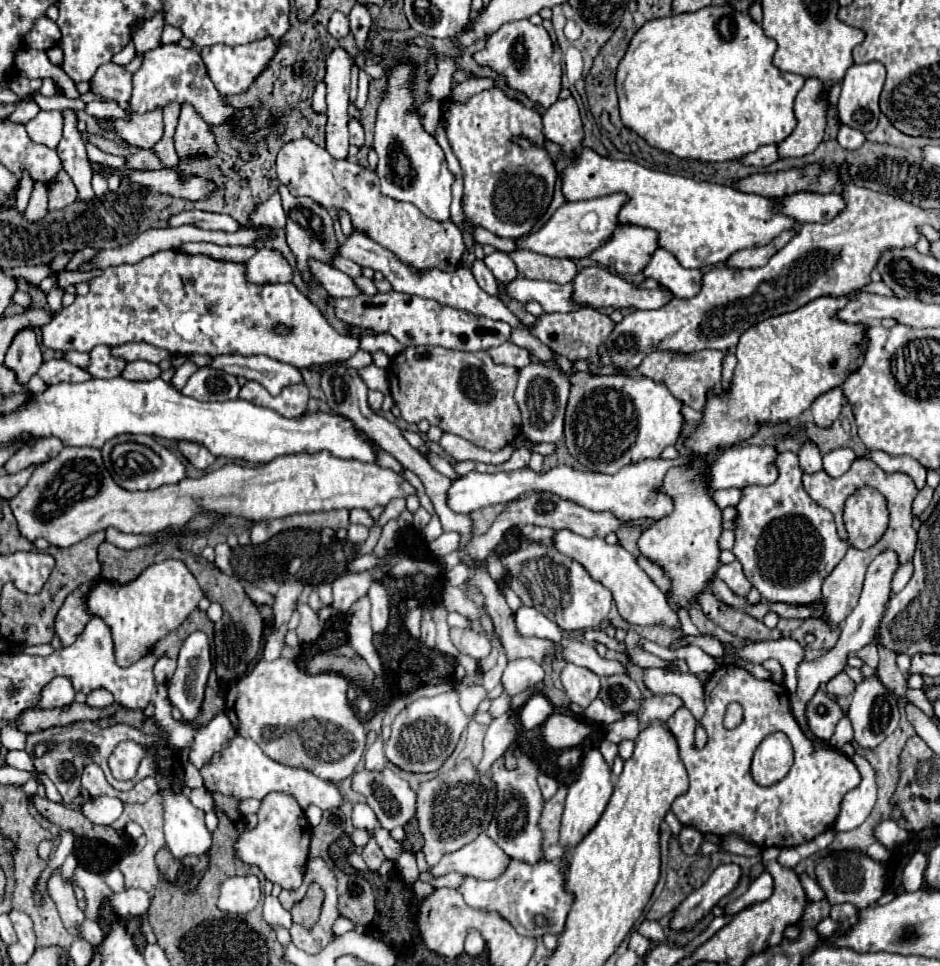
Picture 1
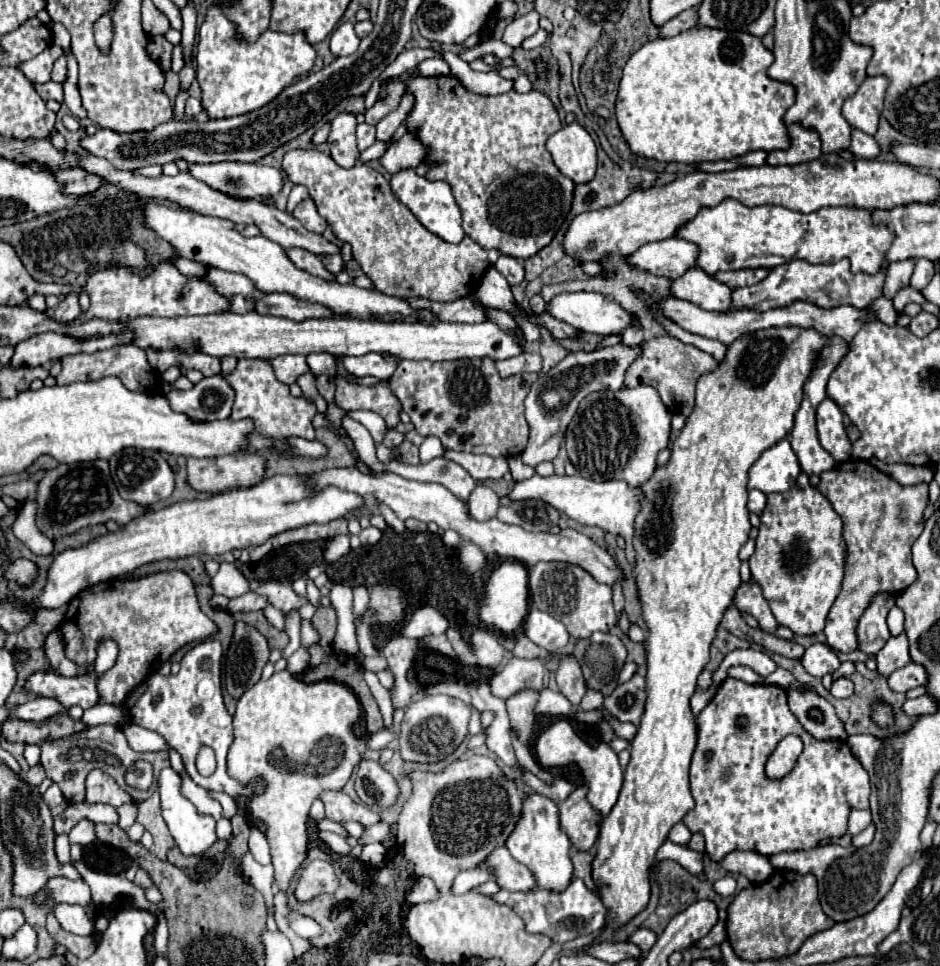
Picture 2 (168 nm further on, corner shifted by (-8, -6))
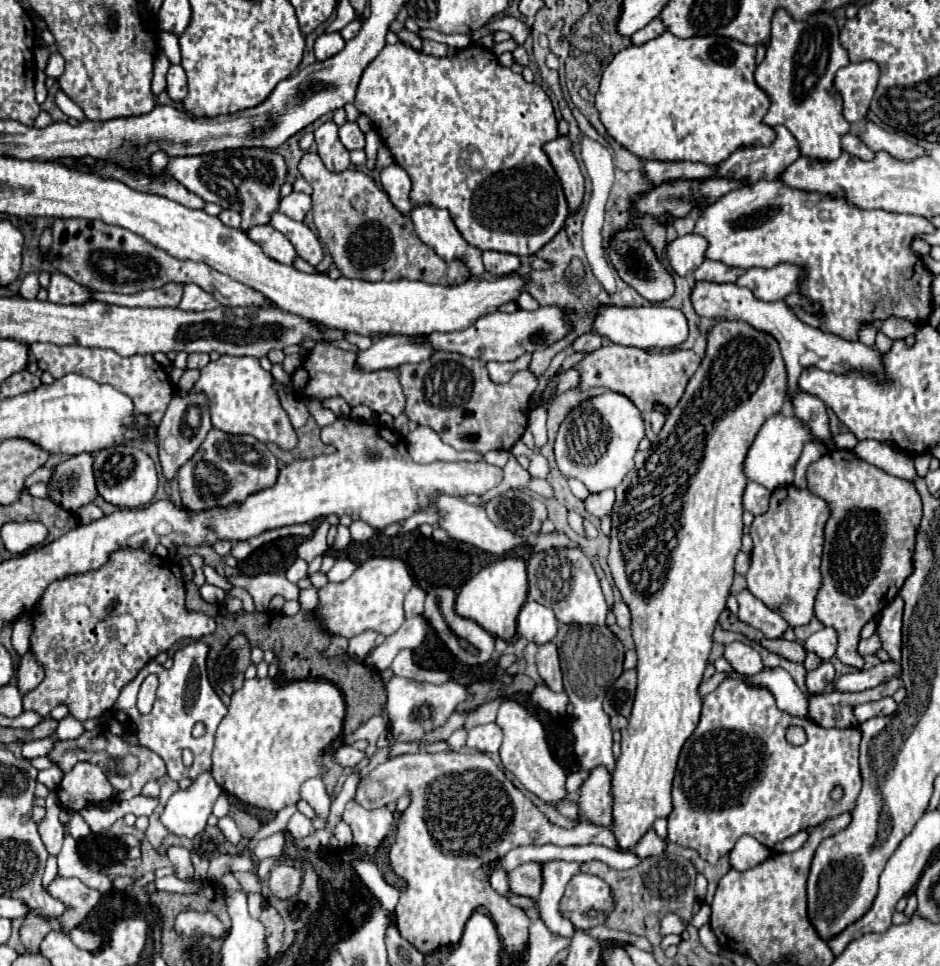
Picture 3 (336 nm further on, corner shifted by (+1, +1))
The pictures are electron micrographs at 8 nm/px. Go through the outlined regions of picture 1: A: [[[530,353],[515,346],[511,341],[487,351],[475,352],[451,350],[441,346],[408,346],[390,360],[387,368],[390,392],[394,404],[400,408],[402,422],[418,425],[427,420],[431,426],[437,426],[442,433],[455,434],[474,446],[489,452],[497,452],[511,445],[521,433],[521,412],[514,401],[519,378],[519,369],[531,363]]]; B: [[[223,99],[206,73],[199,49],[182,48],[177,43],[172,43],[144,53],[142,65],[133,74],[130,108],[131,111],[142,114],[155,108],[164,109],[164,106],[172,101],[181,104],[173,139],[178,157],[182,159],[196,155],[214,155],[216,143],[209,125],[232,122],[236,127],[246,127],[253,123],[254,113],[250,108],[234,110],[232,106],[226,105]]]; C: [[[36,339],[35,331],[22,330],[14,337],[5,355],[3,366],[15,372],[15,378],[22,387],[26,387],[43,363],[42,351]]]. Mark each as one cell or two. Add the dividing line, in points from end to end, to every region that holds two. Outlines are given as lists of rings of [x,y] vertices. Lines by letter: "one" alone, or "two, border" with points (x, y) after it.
A: two, border (487, 351), (487, 354), (495, 363), (512, 365), (518, 369)
B: two, border (181, 105), (184, 102), (188, 102), (209, 124)
C: one

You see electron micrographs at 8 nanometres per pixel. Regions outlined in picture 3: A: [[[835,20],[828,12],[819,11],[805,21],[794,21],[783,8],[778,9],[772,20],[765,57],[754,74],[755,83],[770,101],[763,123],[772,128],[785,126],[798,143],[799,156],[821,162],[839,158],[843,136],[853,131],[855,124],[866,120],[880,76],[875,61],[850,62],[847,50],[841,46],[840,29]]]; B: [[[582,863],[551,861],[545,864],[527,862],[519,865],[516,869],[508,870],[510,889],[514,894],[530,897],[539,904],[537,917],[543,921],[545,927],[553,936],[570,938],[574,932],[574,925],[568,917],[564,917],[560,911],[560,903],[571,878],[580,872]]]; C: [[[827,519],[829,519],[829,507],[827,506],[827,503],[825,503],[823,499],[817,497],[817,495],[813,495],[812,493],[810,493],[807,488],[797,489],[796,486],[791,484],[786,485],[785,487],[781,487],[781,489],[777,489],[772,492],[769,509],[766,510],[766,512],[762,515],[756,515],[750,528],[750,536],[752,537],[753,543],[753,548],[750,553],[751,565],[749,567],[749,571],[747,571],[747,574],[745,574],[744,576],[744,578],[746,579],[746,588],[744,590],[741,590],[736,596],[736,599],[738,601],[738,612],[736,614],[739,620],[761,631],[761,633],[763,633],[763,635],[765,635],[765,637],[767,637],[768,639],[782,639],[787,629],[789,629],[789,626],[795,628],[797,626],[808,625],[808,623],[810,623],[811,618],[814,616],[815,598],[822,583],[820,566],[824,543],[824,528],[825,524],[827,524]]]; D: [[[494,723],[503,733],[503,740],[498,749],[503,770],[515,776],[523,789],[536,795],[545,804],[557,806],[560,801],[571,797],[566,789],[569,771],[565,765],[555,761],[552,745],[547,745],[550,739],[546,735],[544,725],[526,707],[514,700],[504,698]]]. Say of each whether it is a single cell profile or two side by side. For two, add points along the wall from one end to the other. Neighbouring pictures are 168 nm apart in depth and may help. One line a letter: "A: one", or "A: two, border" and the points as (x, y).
A: two, border (850, 62), (834, 74), (832, 82), (840, 94), (842, 114), (853, 126)
B: two, border (542, 864), (541, 888), (535, 901)
C: two, border (746, 589), (774, 610), (789, 625)
D: one

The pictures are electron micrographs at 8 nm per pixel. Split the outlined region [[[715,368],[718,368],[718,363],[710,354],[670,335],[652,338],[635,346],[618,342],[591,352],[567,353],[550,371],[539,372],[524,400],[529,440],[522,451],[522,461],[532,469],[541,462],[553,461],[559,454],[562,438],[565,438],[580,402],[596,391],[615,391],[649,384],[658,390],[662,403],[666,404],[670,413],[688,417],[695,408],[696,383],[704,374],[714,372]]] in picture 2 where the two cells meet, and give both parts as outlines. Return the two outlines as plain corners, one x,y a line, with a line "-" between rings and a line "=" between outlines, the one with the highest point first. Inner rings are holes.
670,335
652,338
641,342
642,356
627,368
625,387
634,388
639,384
649,384
658,390
662,403
666,404
670,413
690,416
695,408
696,383
704,374
714,372
718,363
710,354
691,344
=
618,342
607,347
598,347
591,352
567,353
567,356
550,371
539,372
523,403
529,426
529,440
521,455
524,464
535,469
541,462
553,461
559,454
562,438
565,438
565,432
580,402
596,391
624,388
627,368
640,356
641,344
626,346

